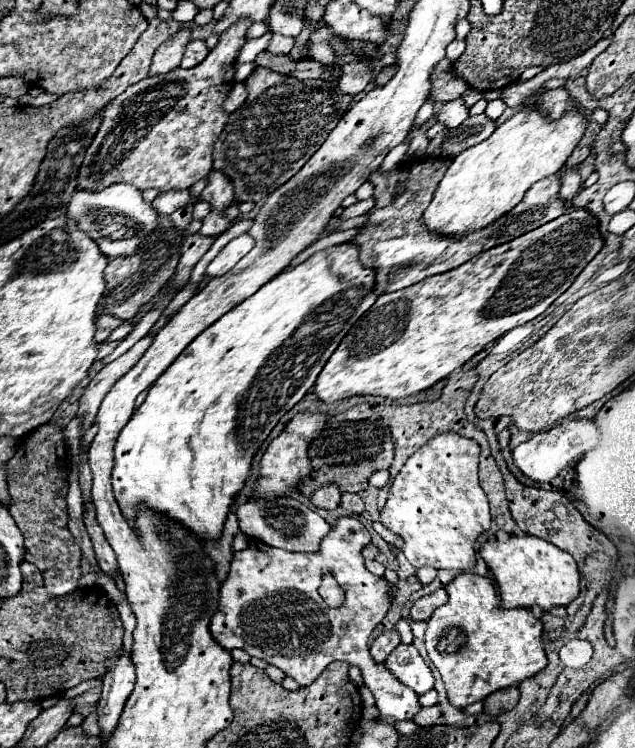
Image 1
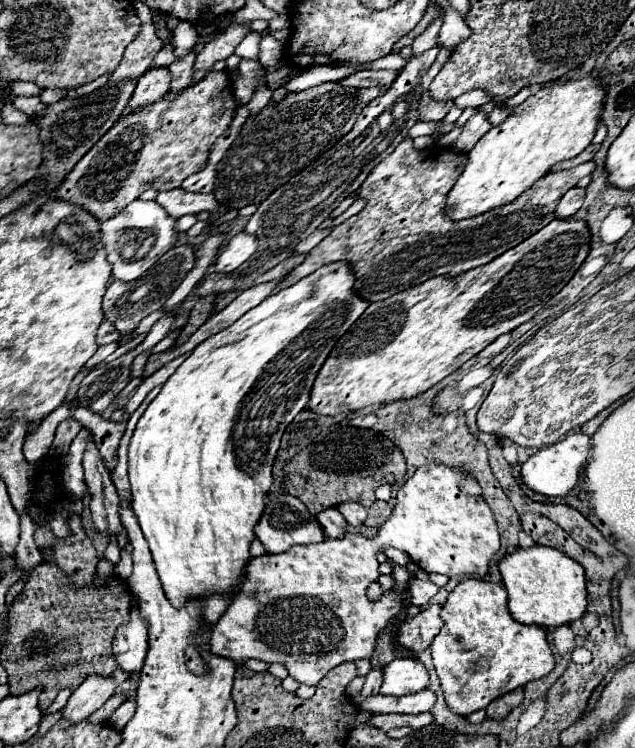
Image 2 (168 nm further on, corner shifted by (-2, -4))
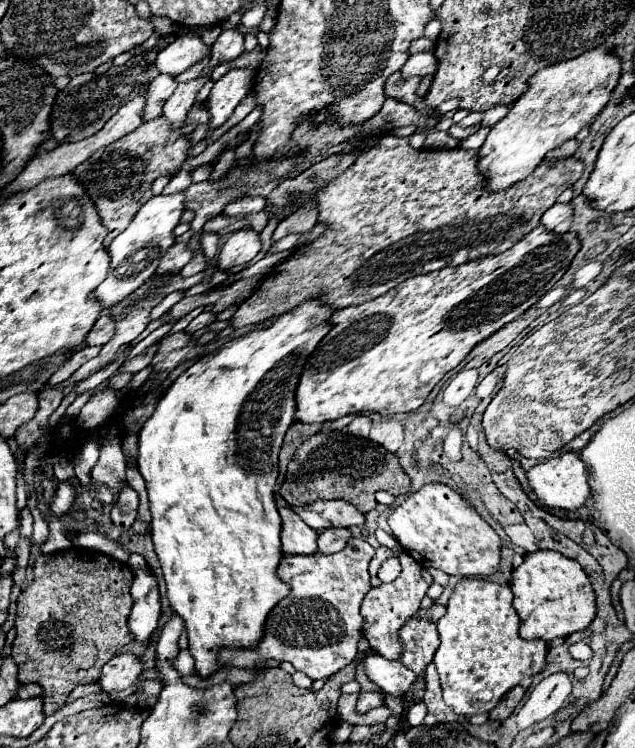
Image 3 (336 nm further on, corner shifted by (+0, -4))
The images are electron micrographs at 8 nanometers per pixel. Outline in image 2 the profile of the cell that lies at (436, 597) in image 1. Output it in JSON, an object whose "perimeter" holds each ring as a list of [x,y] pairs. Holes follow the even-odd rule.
{"perimeter":[[[428,605],[418,615],[398,623],[396,645],[418,655],[430,647],[434,635],[438,635],[440,629],[442,629],[440,605]]]}

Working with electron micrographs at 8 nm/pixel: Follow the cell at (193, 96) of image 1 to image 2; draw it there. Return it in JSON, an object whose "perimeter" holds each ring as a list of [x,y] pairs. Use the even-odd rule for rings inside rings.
{"perimeter":[[[212,71],[200,83],[188,85],[180,93],[166,93],[158,103],[146,107],[144,111],[120,117],[114,127],[76,163],[74,171],[66,175],[66,183],[58,187],[58,195],[70,203],[78,203],[88,209],[96,219],[106,221],[118,215],[122,207],[138,199],[146,189],[170,191],[180,187],[180,183],[200,171],[208,163],[208,153],[214,141],[228,129],[238,103],[232,95],[232,83],[226,71]]]}

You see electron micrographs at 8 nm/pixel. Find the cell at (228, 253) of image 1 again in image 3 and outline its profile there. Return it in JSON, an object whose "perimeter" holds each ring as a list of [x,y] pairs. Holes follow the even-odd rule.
{"perimeter":[[[240,229],[222,245],[218,253],[218,267],[232,269],[236,265],[250,263],[262,251],[260,235],[254,229]]]}

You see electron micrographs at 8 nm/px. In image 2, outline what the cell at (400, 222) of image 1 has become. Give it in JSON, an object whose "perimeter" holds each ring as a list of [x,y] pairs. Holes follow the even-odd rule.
{"perimeter":[[[406,137],[390,157],[370,171],[362,187],[356,191],[358,199],[366,199],[366,207],[342,225],[334,227],[272,293],[294,285],[318,267],[336,261],[344,261],[352,267],[356,277],[354,293],[368,303],[384,301],[436,275],[460,275],[496,259],[546,227],[554,219],[554,209],[562,195],[572,189],[578,179],[594,171],[594,161],[566,171],[550,171],[518,199],[494,211],[486,211],[486,215],[452,221],[446,219],[444,213],[446,195],[454,187],[466,163],[466,153],[456,153],[452,147],[440,145],[414,149],[412,139]]]}

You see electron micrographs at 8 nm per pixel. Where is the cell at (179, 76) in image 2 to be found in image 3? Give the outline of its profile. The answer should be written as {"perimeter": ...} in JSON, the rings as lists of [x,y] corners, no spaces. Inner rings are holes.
{"perimeter":[[[158,75],[150,87],[148,87],[148,99],[146,99],[146,107],[144,107],[144,121],[148,119],[154,119],[154,117],[160,117],[162,115],[162,109],[164,109],[164,103],[168,101],[168,97],[174,93],[176,89],[176,79],[172,75]]]}

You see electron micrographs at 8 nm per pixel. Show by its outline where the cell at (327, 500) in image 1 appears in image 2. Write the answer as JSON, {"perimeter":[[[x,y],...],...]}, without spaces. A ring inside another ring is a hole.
{"perimeter":[[[326,509],[318,515],[318,523],[322,525],[326,537],[330,539],[340,539],[340,535],[346,535],[348,533],[348,523],[346,519],[342,517],[342,513],[338,509]]]}

